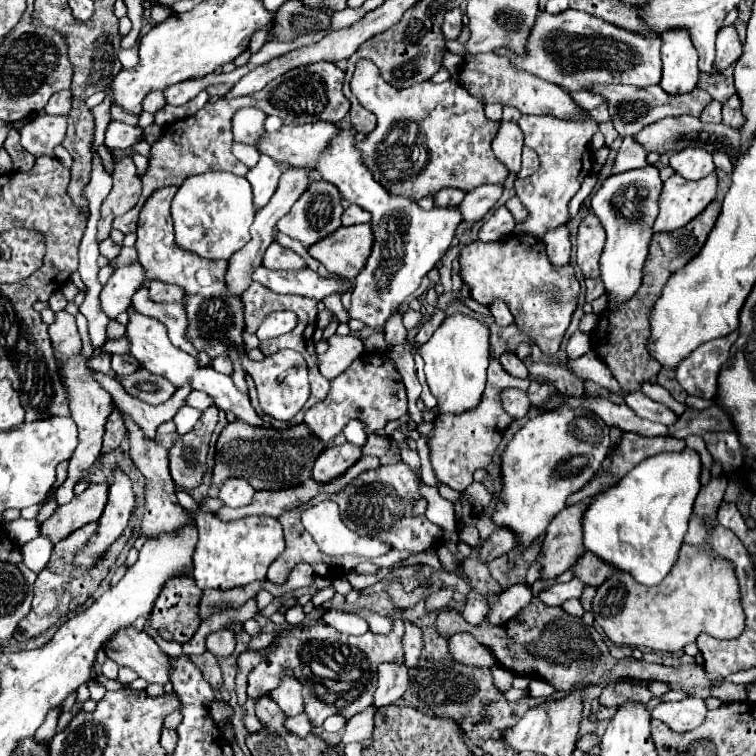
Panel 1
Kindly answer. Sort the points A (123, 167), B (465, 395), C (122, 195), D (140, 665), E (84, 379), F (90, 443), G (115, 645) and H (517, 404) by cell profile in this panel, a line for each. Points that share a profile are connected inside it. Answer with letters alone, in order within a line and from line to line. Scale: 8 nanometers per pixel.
A C
B
D G
E F
H

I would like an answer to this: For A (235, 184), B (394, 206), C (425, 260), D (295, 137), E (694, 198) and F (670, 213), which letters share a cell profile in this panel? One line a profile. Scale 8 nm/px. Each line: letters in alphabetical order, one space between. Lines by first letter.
A
B C
D
E F

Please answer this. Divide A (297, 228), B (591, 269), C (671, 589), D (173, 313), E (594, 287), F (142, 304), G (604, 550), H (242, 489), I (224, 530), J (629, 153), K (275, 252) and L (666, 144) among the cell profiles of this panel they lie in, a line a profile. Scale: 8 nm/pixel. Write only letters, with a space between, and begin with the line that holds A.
A
B
C
D F
E
G
H
I
J
K
L

